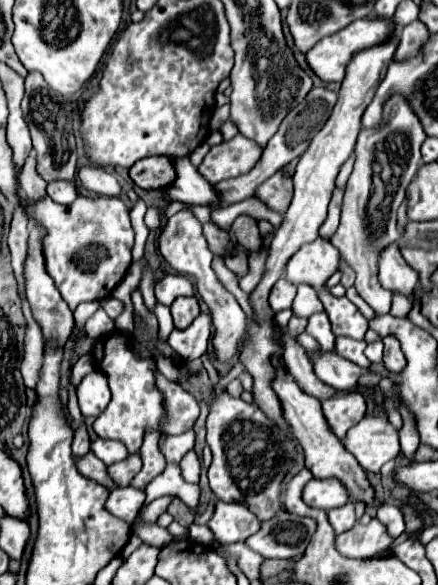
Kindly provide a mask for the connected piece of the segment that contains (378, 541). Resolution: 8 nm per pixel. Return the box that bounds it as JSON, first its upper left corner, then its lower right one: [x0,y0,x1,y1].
[336,518,392,558]

